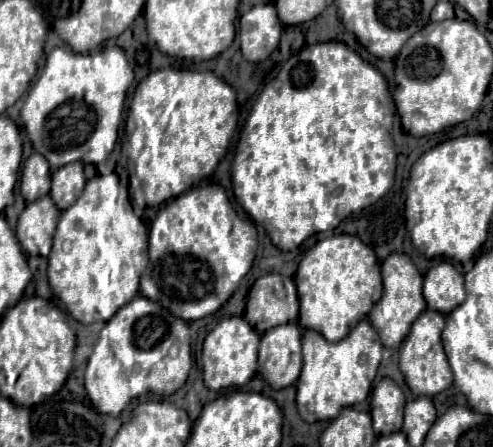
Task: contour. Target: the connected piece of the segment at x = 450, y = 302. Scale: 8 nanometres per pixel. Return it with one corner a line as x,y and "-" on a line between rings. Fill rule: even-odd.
450,261
432,267
424,277
424,299
428,309
448,315
466,299
464,273
458,271

